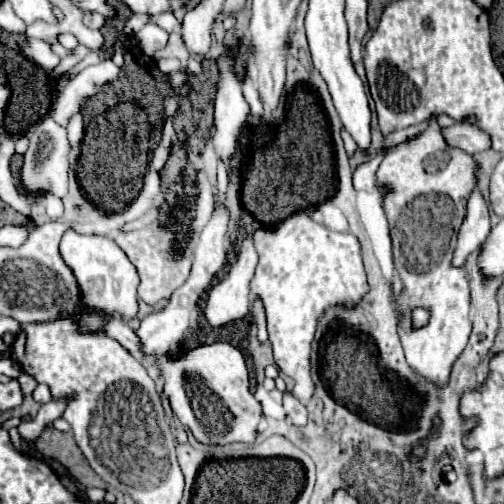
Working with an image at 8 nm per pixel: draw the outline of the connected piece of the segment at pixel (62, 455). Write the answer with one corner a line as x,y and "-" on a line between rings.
48,425
42,431
42,435
36,439
36,449
44,457
60,461
84,487
100,487
104,491
108,489
108,485
88,465
86,457
82,455
80,447
76,445
72,433
62,433

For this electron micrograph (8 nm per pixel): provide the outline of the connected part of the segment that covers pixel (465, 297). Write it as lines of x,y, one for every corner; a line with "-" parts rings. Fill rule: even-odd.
432,115
426,129
386,155
378,167
378,183
390,183
394,189
384,203
384,211
394,235
394,259
408,295
406,305
428,305
432,309
430,323
422,329
412,329
408,319
400,323
406,363
436,389
442,389
448,385
452,365
464,351
472,331
470,285
464,269
452,265
452,253
468,197
478,187
478,163
470,153
448,147
442,127

